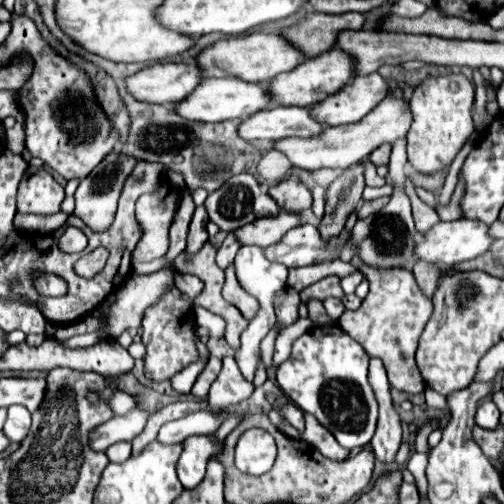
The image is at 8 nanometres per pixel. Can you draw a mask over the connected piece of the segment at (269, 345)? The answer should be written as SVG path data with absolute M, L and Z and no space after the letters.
M271 329L260 344L260 351L266 368L272 367L272 357L274 354L275 340L277 335L278 333L276 329Z

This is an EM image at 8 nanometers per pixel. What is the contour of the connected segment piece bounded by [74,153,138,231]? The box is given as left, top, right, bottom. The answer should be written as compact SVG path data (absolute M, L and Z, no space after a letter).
M110 153L104 159L104 163L100 163L100 167L96 167L92 171L92 175L88 175L84 181L80 181L80 185L76 189L76 195L74 195L74 199L76 199L74 215L80 217L92 231L104 231L106 227L110 227L110 223L114 219L114 213L116 213L116 205L118 205L122 185L124 185L126 177L130 175L130 171L136 163L138 161L134 157L124 157L124 155Z

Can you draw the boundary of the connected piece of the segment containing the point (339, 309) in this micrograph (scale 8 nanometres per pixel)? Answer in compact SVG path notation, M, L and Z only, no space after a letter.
M334 297L324 299L322 305L324 305L324 309L326 309L326 313L328 313L328 317L330 317L332 321L338 321L340 315L344 313L344 309L346 309L346 307L342 305L342 301L340 301L340 299L334 299Z

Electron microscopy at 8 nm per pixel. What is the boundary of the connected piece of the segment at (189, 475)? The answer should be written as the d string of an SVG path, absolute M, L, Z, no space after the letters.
M190 435L190 439L184 439L182 453L176 463L176 473L186 489L196 487L204 479L206 461L212 451L214 445L204 435Z

